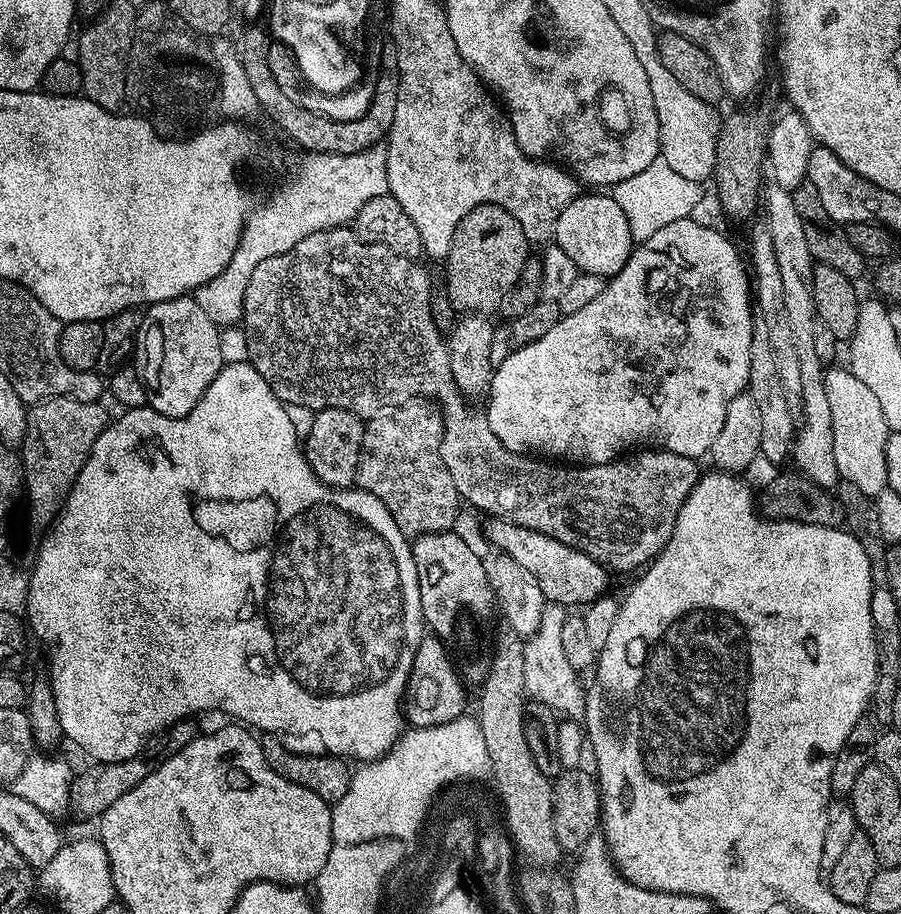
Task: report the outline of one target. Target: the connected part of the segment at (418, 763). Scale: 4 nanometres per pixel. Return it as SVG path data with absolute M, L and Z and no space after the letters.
M461 718L459 720L451 720L445 724L438 726L430 726L429 728L412 728L405 731L397 740L396 745L387 752L385 756L379 756L376 760L370 760L359 765L360 769L352 772L352 781L346 790L346 794L342 794L340 800L335 801L331 805L332 810L332 836L340 836L340 840L368 840L368 836L409 836L415 831L416 826L420 822L421 813L424 812L425 801L429 798L429 793L436 789L441 781L449 780L455 776L473 776L481 777L488 769L488 757L485 756L484 741L482 738L482 730L480 729L479 719Z

